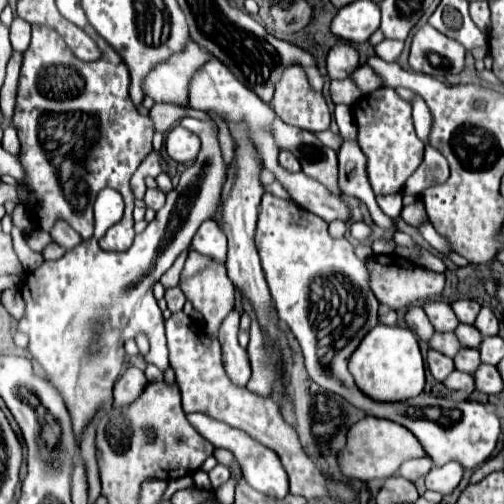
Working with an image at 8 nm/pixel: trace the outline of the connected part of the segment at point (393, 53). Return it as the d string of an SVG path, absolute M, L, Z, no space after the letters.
M383 39L377 47L375 47L375 53L385 59L385 61L395 61L403 51L403 41L399 39Z

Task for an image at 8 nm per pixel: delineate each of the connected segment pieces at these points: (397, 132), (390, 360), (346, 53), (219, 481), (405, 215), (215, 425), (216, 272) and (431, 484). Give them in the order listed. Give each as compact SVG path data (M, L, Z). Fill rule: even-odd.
M379 87L369 95L363 95L353 107L353 117L359 127L359 145L367 157L367 175L375 195L399 193L423 161L423 141L415 135L411 103L403 101L395 89Z
M379 323L353 351L349 359L349 371L359 389L377 401L405 401L417 397L425 387L423 357L415 333L407 327L389 327Z
M337 43L327 55L327 73L331 79L347 79L357 67L359 55L347 43Z
M215 465L215 469L209 471L209 477L211 477L213 489L217 489L217 487L221 487L221 485L231 477L231 475L229 475L229 471L225 471L223 465Z
M417 199L415 203L403 207L401 211L401 219L411 225L411 227L421 227L423 221L427 221L427 213L425 213L425 205L421 199Z
M191 413L191 415L187 415L187 419L191 421L191 425L193 425L207 441L211 441L215 447L225 447L225 449L229 449L229 451L237 457L237 461L239 461L239 465L241 465L241 469L243 469L243 475L245 475L247 483L251 483L251 487L255 487L255 489L259 489L259 491L263 491L265 495L275 497L275 499L283 499L283 497L289 493L287 473L285 473L285 469L283 469L279 457L275 455L275 451L271 451L269 447L265 447L265 445L261 445L259 441L251 439L245 431L239 431L239 429L235 429L235 427L223 423L223 421L211 419L211 417L205 415L205 413Z
M195 249L189 251L185 267L181 271L181 281L179 281L181 291L185 293L187 301L191 301L193 309L199 311L205 319L205 331L211 339L217 339L219 323L227 317L227 311L235 305L235 285L227 277L227 269L221 263L215 263L213 259L197 253Z
M447 463L443 467L433 467L425 477L425 487L441 495L449 495L461 481L463 467L459 463Z

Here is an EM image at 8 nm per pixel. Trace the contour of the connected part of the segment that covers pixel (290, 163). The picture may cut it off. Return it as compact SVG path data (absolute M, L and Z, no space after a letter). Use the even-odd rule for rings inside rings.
M281 151L281 153L279 153L279 165L281 165L283 169L287 169L289 173L297 173L297 171L301 171L299 161L297 161L295 155L291 155L289 151Z

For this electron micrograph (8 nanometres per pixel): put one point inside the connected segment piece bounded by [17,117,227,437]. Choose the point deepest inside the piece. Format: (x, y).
(79, 310)

